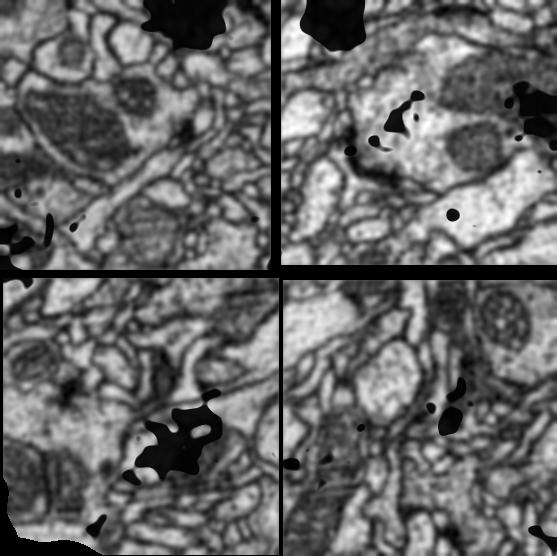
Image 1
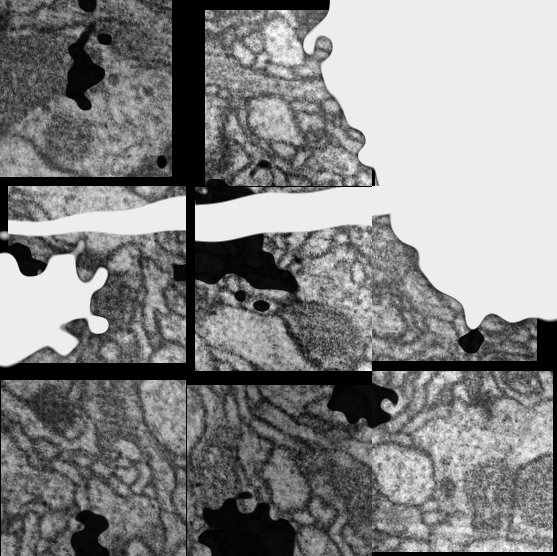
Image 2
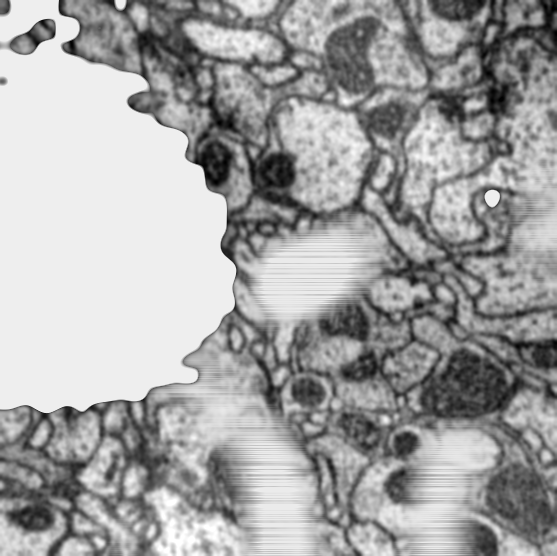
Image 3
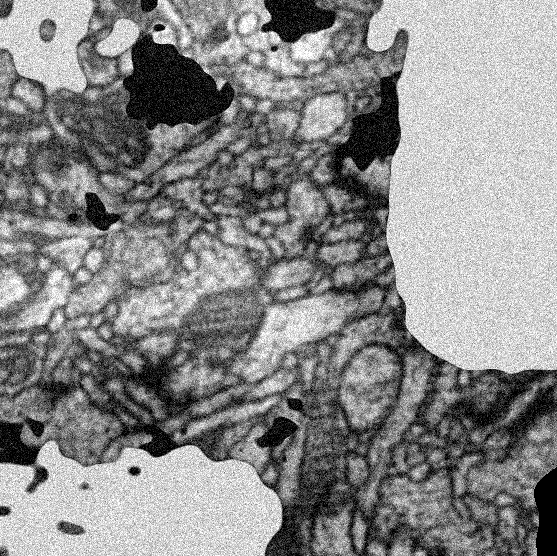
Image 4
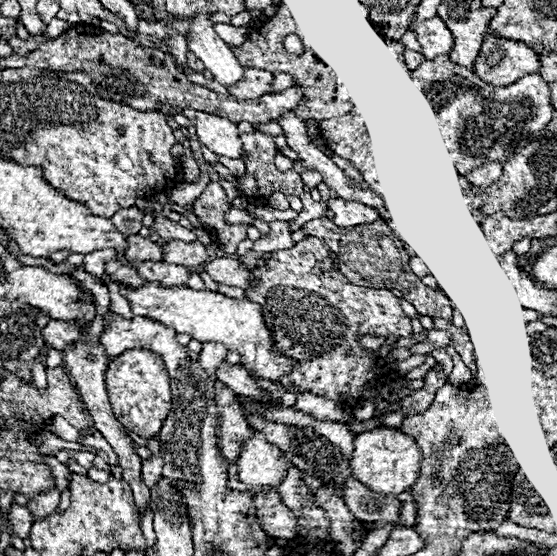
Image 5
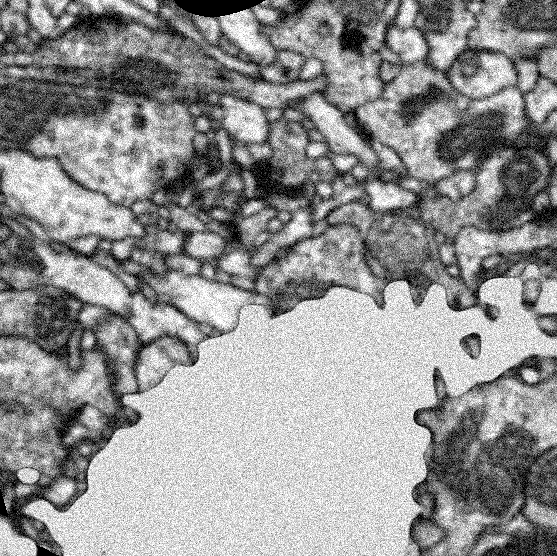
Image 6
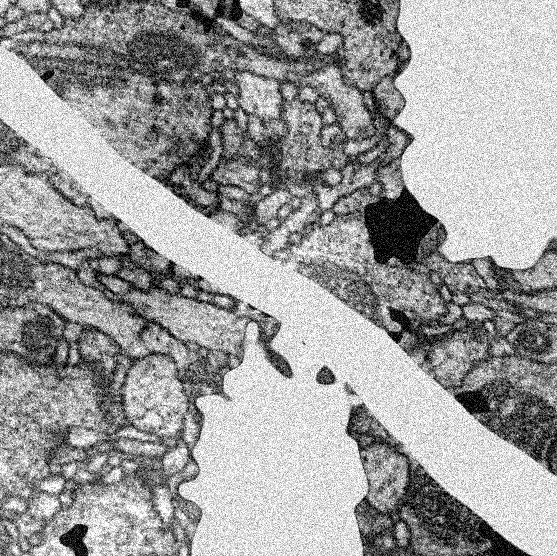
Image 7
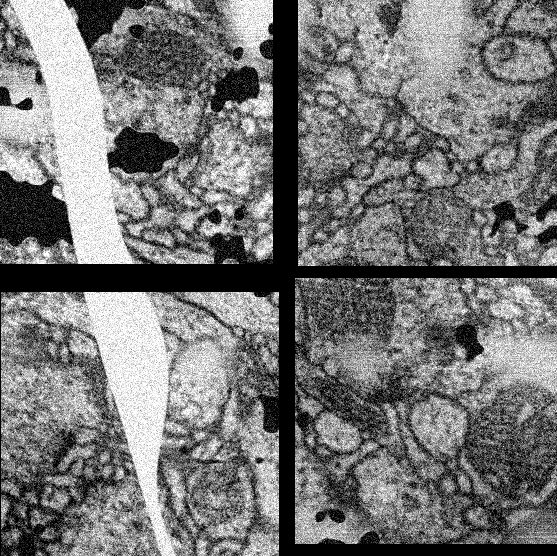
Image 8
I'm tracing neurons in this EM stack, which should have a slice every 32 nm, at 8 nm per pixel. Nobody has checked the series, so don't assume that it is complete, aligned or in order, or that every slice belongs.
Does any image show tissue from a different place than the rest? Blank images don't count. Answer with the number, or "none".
3

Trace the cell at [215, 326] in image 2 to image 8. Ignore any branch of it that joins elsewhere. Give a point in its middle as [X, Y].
[229, 304]

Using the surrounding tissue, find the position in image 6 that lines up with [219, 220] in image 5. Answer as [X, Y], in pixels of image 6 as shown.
[238, 212]

